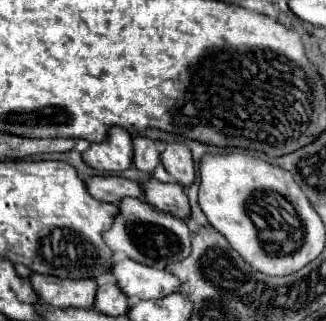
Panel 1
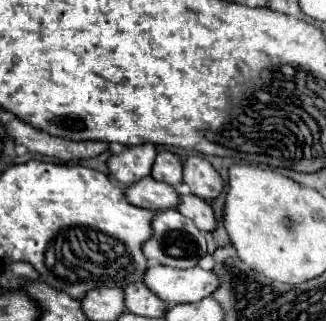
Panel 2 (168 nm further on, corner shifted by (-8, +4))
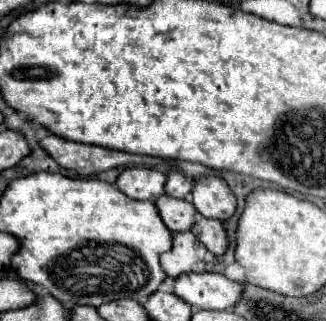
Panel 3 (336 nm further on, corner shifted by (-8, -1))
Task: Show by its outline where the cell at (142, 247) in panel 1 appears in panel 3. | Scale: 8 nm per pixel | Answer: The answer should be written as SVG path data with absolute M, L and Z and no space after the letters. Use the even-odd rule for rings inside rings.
M192 231L174 233L172 249L160 255L160 265L168 277L176 277L180 273L202 273L206 271L206 255L208 249L204 243L196 239Z

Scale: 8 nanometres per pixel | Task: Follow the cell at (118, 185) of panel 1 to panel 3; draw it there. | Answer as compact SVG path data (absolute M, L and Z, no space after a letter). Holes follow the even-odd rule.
M158 195L154 199L154 205L164 221L164 225L176 233L176 231L190 231L192 223L196 221L196 209L186 199L176 199L170 195Z

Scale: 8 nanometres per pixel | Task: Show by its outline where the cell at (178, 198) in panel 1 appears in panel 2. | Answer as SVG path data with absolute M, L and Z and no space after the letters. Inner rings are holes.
M180 196L180 214L190 218L202 232L212 232L216 228L216 218L208 202L196 196Z

